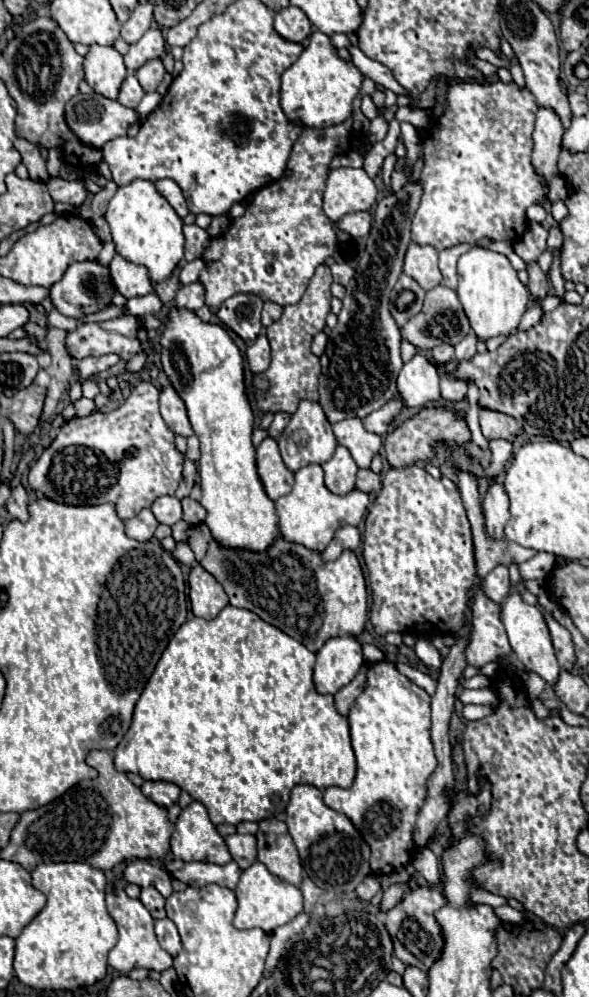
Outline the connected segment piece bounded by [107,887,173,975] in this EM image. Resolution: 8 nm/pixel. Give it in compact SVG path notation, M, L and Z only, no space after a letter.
M121 887L109 889L107 891L107 911L119 929L117 945L109 951L109 965L115 971L129 975L129 971L143 967L149 971L153 969L153 971L163 973L173 967L173 957L159 945L155 931L153 931L153 917L149 915L149 911L143 907L143 903L139 899L129 899Z

